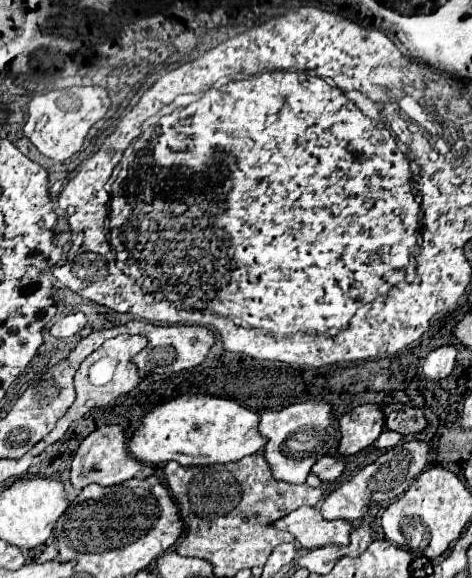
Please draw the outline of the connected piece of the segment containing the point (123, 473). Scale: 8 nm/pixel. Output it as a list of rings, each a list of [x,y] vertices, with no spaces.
[[[106,425],[96,429],[94,433],[90,433],[78,447],[74,459],[72,459],[72,467],[70,467],[70,481],[74,489],[84,489],[90,483],[98,483],[102,487],[110,487],[110,485],[118,485],[122,481],[128,481],[132,477],[136,479],[146,479],[148,475],[152,475],[154,469],[150,465],[144,465],[140,461],[130,459],[130,453],[126,449],[126,435],[122,431],[120,425]]]

